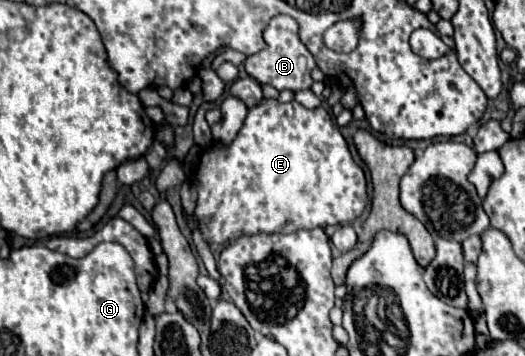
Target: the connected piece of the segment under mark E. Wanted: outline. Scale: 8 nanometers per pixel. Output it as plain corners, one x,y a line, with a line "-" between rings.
262,99
256,103
238,131
236,139
228,145
212,143
200,157
194,177
198,201
194,221
206,243
228,245
244,235
256,233
294,233
298,229
316,229
350,223
362,215
368,191
362,167
352,159
346,139
332,123
326,109
306,109
298,101
280,103
278,99

